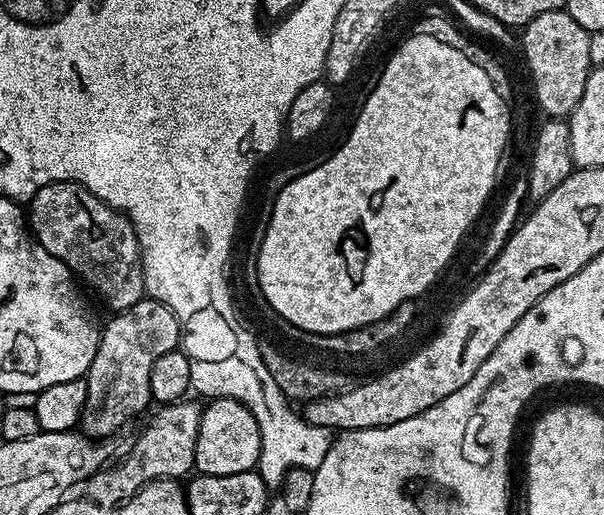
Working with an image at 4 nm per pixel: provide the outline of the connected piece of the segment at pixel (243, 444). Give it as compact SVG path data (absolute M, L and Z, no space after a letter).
M212 399L209 404L209 407L205 406L200 413L195 470L201 475L229 475L253 470L260 461L258 421L254 421L254 417L250 413L250 409L246 409L246 405L233 399Z

